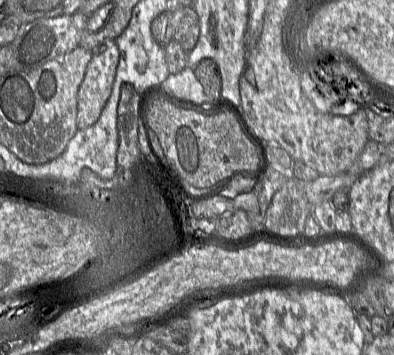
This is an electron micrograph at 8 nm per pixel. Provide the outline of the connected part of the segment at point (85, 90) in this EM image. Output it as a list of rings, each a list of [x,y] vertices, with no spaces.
[[[106,39],[93,48],[84,78],[77,95],[77,129],[85,129],[93,125],[100,117],[112,91],[116,70],[119,63],[119,48],[113,39]]]

